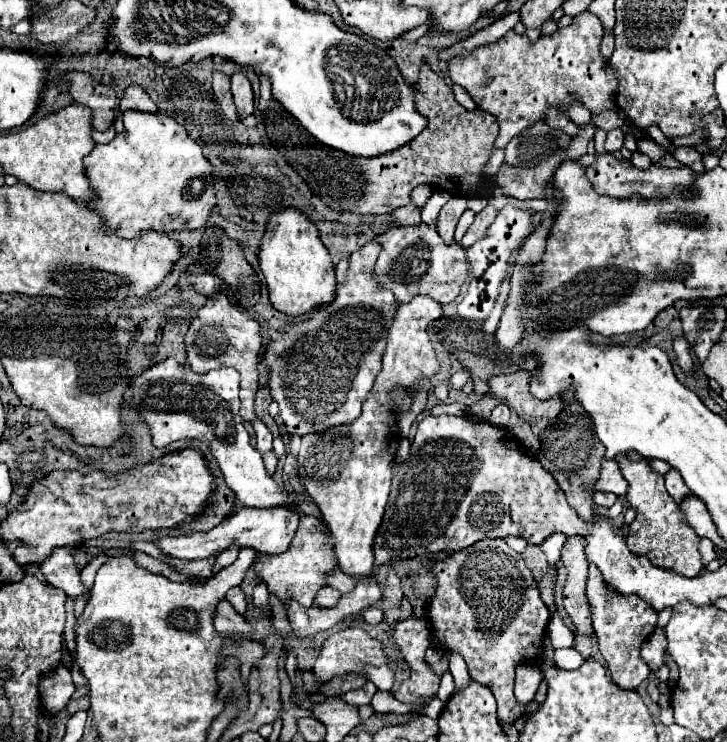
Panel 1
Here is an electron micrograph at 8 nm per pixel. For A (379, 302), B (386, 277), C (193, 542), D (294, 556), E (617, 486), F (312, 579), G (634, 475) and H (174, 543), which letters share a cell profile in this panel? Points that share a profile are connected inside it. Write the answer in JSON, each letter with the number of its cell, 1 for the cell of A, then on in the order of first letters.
{"A":1,"B":2,"C":3,"D":4,"E":5,"F":4,"G":6,"H":3}

